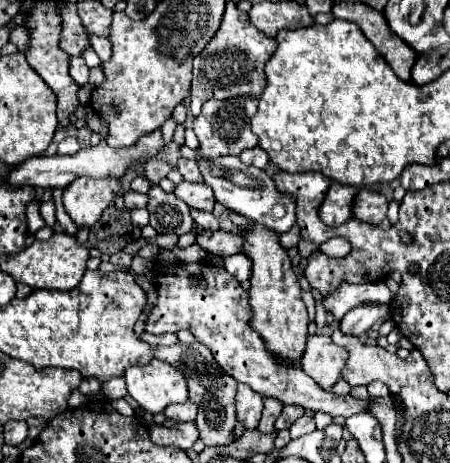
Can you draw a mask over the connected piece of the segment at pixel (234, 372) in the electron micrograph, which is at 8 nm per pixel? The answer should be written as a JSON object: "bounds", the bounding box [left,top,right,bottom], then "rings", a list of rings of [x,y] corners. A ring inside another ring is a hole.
{"bounds":[145,263,367,417],"rings":[[[179,263],[157,273],[159,299],[149,315],[145,331],[163,335],[189,329],[197,341],[211,349],[215,361],[225,373],[229,373],[239,383],[247,383],[263,397],[279,399],[283,405],[301,405],[303,409],[323,411],[333,417],[349,417],[353,411],[367,411],[367,399],[355,399],[351,395],[343,397],[323,391],[299,367],[287,365],[271,353],[255,329],[251,329],[251,305],[247,289],[225,269],[215,269],[209,263]]]}

